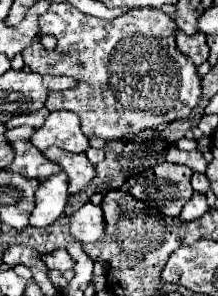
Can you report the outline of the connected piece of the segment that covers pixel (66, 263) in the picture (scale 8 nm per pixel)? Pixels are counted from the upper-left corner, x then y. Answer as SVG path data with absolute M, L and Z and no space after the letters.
M56 249L52 253L46 253L46 255L42 255L42 259L48 265L48 269L56 269L56 271L62 271L62 273L74 267L74 261L72 261L72 257L68 255L66 249Z

